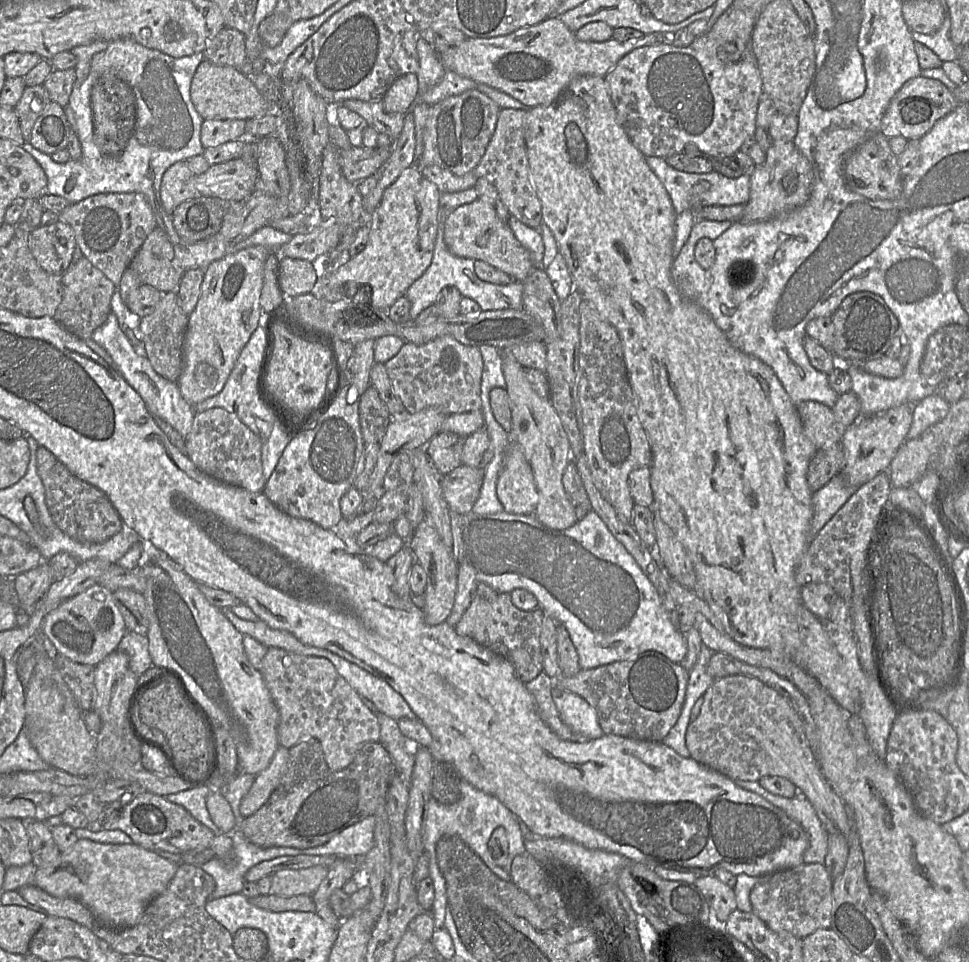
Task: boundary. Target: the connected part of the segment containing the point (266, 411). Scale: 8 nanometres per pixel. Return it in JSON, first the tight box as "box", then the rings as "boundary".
{"box":[193,324,291,482],"boundary":[[[260,324],[243,347],[223,389],[215,396],[193,406],[195,415],[213,407],[224,408],[235,413],[240,421],[259,437],[265,482],[270,478],[285,447],[291,439],[291,435],[279,422],[274,413],[261,401],[257,392],[257,375],[269,340],[270,330],[268,326]]]}

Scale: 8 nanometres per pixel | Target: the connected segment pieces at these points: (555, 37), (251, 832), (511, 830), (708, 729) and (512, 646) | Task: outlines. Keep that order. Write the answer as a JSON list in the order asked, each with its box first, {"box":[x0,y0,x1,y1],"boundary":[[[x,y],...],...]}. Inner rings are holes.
[{"box":[437,17,673,107],"boundary":[[[548,17],[536,25],[521,28],[505,36],[467,38],[460,45],[437,54],[446,70],[498,89],[527,107],[535,107],[555,102],[575,77],[605,77],[634,49],[656,44],[672,45],[673,38],[672,34],[656,32],[624,42],[614,38],[605,42],[584,42],[560,18]]]},{"box":[241,738,396,849],"boundary":[[[309,738],[299,742],[293,747],[289,748],[289,758],[286,765],[286,770],[282,776],[278,787],[271,794],[268,801],[253,815],[247,817],[242,822],[241,832],[253,844],[268,848],[268,847],[293,847],[299,849],[312,848],[320,846],[328,842],[333,836],[344,830],[345,828],[353,825],[367,817],[374,816],[380,806],[386,803],[386,796],[393,777],[396,775],[396,766],[385,746],[378,742],[366,743],[356,754],[353,761],[347,767],[338,771],[331,770],[325,760],[324,752],[321,744],[315,738]]]},{"box":[423,779,526,930],"boundary":[[[463,779],[460,783],[460,791],[459,800],[453,804],[442,804],[433,797],[430,798],[423,835],[424,851],[429,856],[429,876],[434,884],[434,904],[431,913],[436,930],[444,928],[446,908],[448,906],[446,880],[439,868],[436,853],[437,843],[441,837],[444,835],[459,836],[487,864],[494,863],[488,850],[489,839],[496,828],[504,828],[509,843],[509,853],[507,862],[502,868],[507,873],[511,871],[514,858],[526,852],[520,821],[498,798],[473,787]]]},{"box":[686,674,851,840],"boundary":[[[739,674],[715,679],[703,695],[699,715],[688,725],[686,746],[690,758],[732,780],[759,781],[769,776],[788,779],[812,804],[827,832],[841,834],[847,840],[851,826],[845,803],[823,775],[806,739],[800,717],[784,696],[759,679]]]},{"box":[455,582,545,684],"boundary":[[[478,582],[474,598],[455,630],[458,635],[470,638],[507,659],[519,680],[526,684],[543,671],[540,635],[545,615],[540,607],[532,611],[520,610],[513,604],[510,593],[497,592],[487,584]]]}]

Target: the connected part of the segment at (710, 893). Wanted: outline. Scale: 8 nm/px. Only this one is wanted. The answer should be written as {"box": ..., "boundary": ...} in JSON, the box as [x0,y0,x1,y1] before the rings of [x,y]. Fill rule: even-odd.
{"box":[694,875,737,922],"boundary":[[[715,875],[698,877],[694,884],[704,895],[719,920],[726,922],[730,914],[737,909],[733,888],[721,882]]]}

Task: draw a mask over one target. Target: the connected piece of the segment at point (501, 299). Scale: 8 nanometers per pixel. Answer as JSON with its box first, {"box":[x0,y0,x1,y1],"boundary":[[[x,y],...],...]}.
{"box":[404,206,522,320],"boundary":[[[440,206],[437,237],[431,263],[423,275],[411,284],[404,295],[411,302],[410,320],[415,320],[424,309],[434,304],[439,292],[447,286],[456,287],[463,297],[468,297],[476,301],[483,311],[522,309],[522,282],[513,281],[507,285],[499,285],[482,281],[475,273],[475,260],[455,256],[448,250],[444,241],[444,226],[450,212],[452,211]]]}

